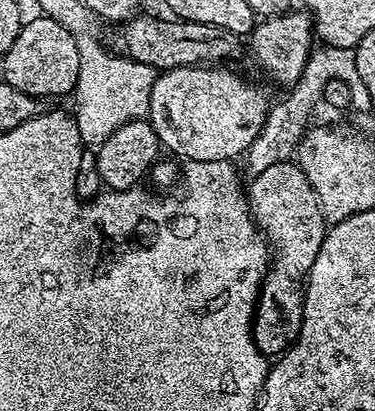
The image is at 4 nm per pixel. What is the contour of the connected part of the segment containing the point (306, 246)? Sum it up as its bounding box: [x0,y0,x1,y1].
[246,160,328,358]

